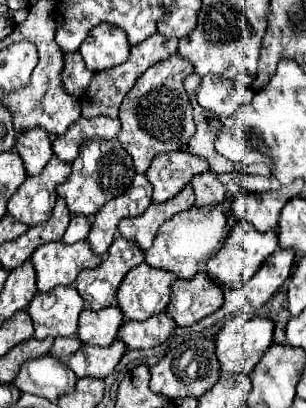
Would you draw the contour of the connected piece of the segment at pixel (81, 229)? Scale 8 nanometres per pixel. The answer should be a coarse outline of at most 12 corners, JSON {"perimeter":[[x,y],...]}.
{"perimeter":[[82,214],[70,218],[62,240],[68,244],[86,240],[90,218]]}

